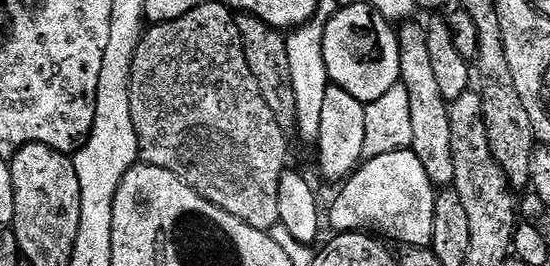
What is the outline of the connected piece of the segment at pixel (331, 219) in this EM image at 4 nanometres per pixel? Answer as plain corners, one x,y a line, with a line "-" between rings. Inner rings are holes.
410,150
373,156
363,162
365,164
337,194
332,209
329,212
327,209
327,227
329,224
336,234
371,230
389,241
397,240
400,246
429,247
434,234
434,206
438,192
422,162
418,162

